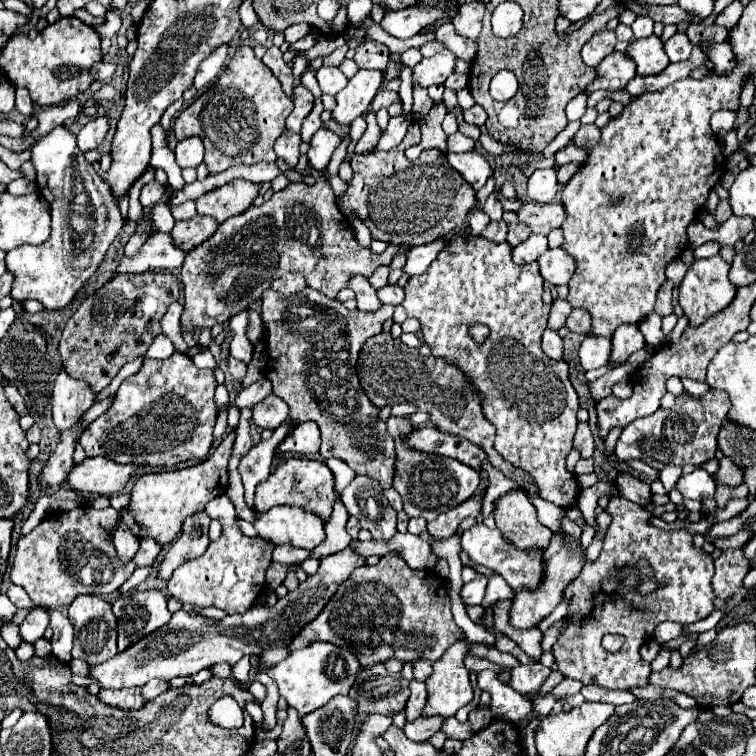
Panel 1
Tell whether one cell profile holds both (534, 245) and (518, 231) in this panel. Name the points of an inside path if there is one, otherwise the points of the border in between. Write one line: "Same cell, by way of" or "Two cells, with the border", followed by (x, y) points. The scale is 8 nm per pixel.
Two cells, with the border (512, 247), (518, 246), (519, 244), (521, 244), (521, 242), (527, 240), (527, 238), (532, 233)

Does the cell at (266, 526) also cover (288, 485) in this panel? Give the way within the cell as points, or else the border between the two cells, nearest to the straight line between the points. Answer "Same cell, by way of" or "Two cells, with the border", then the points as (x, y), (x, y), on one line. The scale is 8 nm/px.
Two cells, with the border (256, 513), (268, 512), (271, 508), (287, 505), (292, 507), (306, 508), (306, 511), (313, 511), (316, 515), (320, 516), (320, 519), (326, 521)

